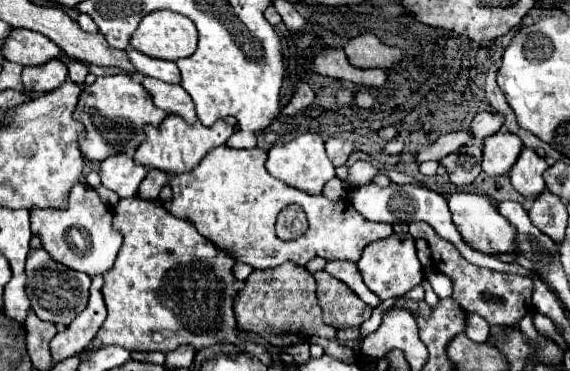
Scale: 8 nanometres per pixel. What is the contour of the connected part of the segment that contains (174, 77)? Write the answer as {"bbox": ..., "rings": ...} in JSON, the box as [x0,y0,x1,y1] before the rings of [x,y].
{"bbox":[128,49,180,83],"rings":[[[128,49],[128,59],[134,63],[138,73],[142,73],[146,77],[154,77],[154,79],[160,79],[166,83],[180,83],[180,69],[172,61],[150,59],[148,55],[144,55],[136,49]]]}

